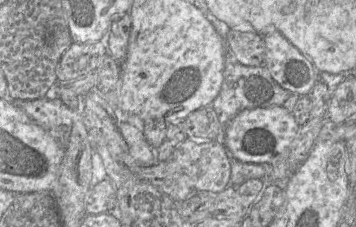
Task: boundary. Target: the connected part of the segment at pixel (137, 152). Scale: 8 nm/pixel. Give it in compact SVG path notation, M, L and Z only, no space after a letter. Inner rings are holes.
M127 121L119 122L119 130L138 167L148 167L166 161L176 149L166 139L160 146L153 148L147 142L143 131Z

